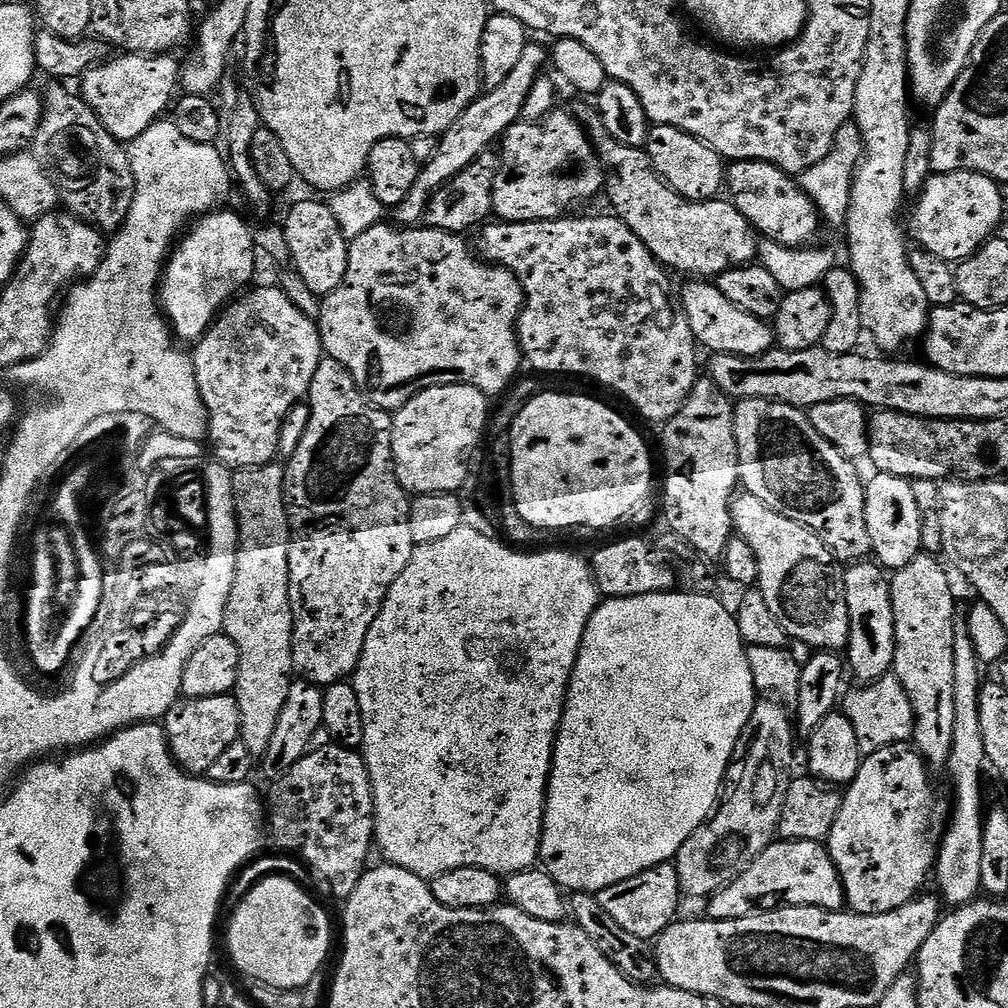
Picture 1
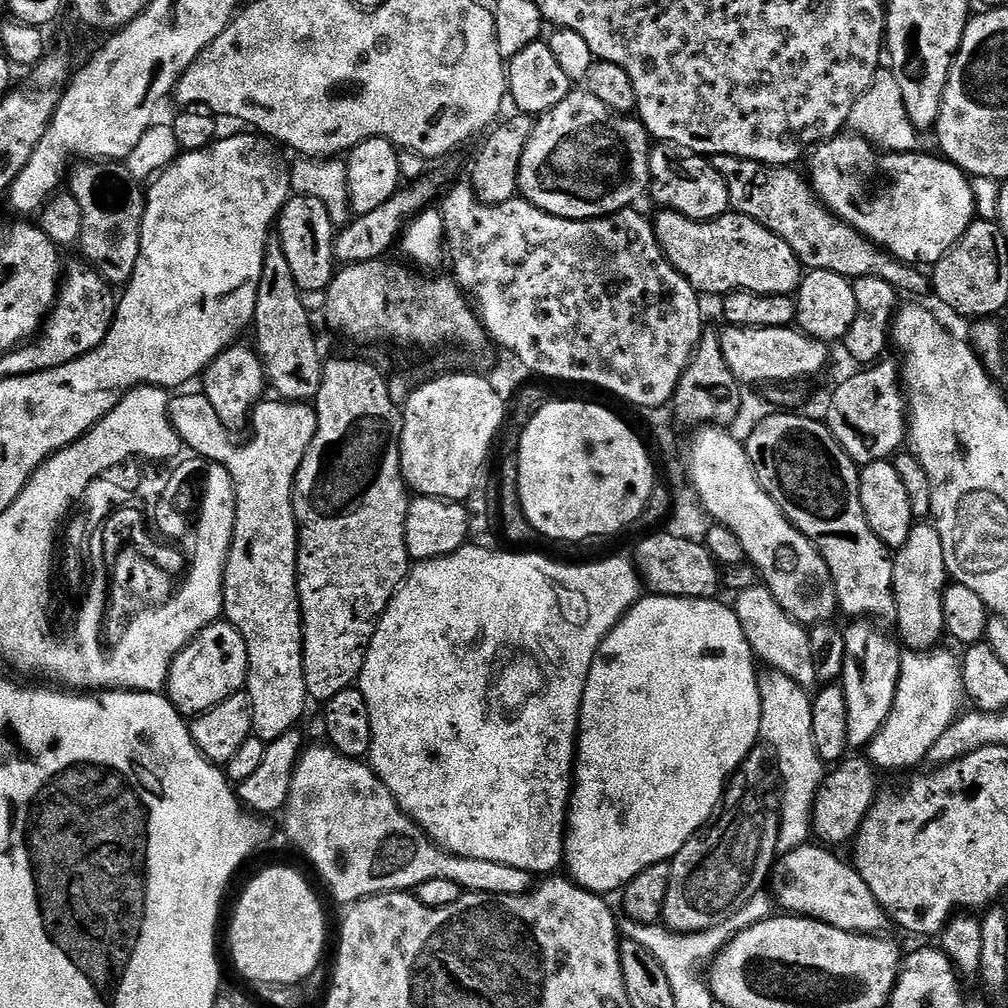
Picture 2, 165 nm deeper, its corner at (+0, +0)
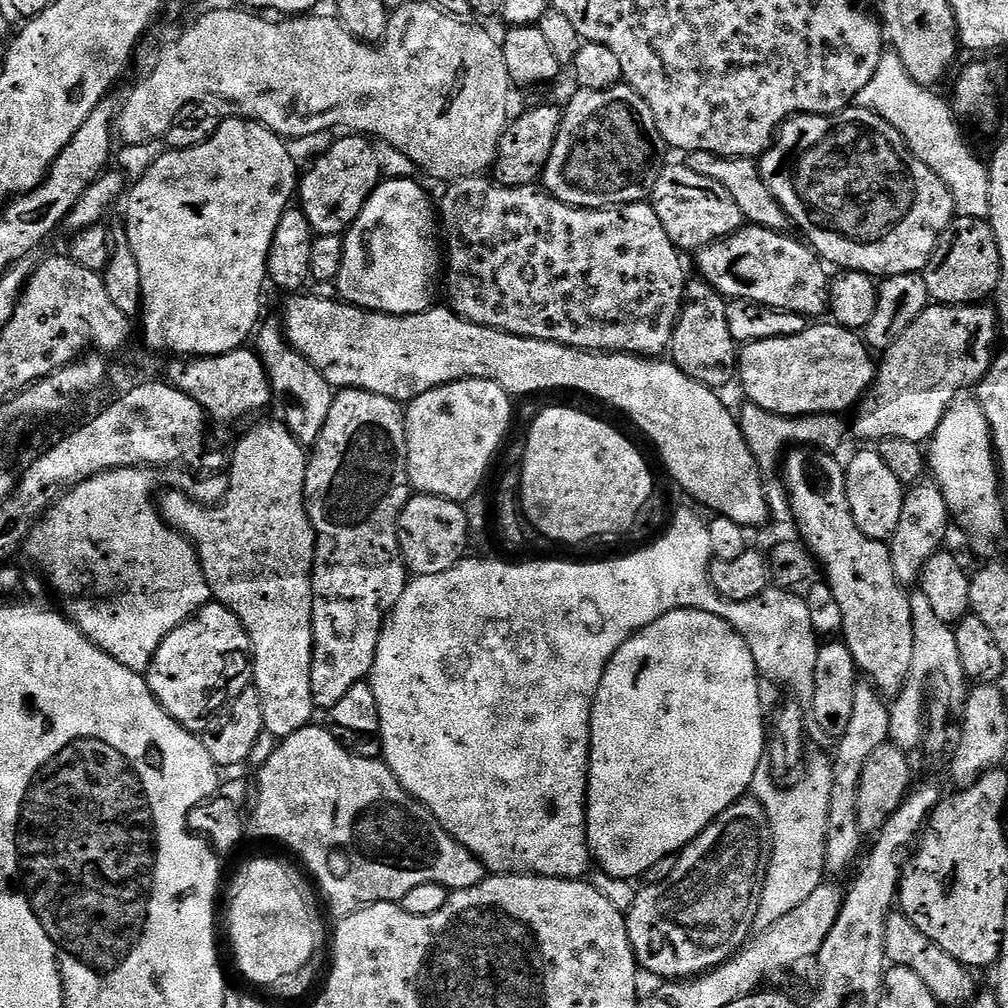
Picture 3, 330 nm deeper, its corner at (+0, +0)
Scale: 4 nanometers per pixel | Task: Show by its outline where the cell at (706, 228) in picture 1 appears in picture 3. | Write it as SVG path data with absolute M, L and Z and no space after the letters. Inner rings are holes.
M745 226L733 236L699 249L699 275L728 300L749 300L805 318L823 317L820 315L829 311L829 269L807 243L796 240L784 232Z

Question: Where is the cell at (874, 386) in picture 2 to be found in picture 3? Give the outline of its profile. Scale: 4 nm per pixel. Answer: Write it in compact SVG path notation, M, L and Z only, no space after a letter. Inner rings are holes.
M933 303L883 352L872 387L854 409L856 432L862 439L906 438L919 445L931 441L949 408L957 403L956 395L963 388L975 389L996 359L996 335L1002 324L995 307L984 307L988 306Z

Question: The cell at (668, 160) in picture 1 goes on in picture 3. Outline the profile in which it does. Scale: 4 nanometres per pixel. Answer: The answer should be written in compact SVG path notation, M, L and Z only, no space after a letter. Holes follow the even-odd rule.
M684 162L665 163L662 174L658 174L650 203L658 214L658 222L666 226L670 242L674 242L681 250L699 250L716 240L725 240L746 224L742 210L738 210L738 202L730 198L726 186L718 186L718 182L713 182L710 178L694 174L694 170L690 170Z

